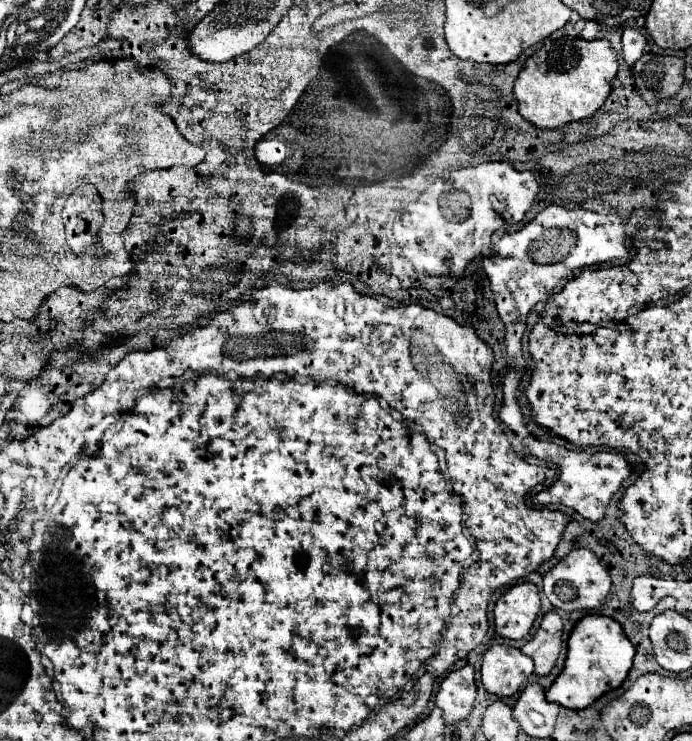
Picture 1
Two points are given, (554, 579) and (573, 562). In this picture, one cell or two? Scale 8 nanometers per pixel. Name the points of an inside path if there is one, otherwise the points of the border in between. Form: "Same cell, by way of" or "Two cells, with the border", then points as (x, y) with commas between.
Same cell, by way of (555, 578), (569, 574)

